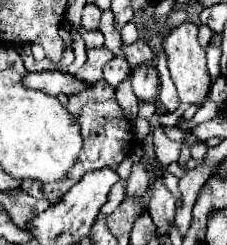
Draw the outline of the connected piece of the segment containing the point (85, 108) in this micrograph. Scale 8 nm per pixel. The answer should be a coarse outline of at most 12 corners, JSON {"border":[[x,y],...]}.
{"border":[[104,80],[66,108],[84,142],[64,182],[42,182],[60,202],[86,172],[116,170],[132,146],[132,126]]}

